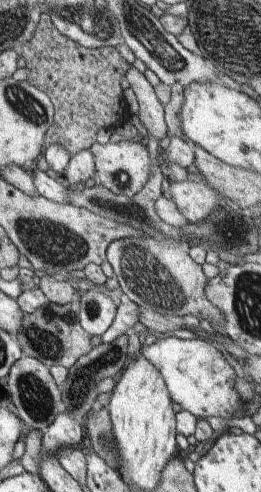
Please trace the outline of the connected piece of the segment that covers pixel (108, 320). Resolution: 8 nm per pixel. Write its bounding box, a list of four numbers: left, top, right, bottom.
[77,289,117,336]

